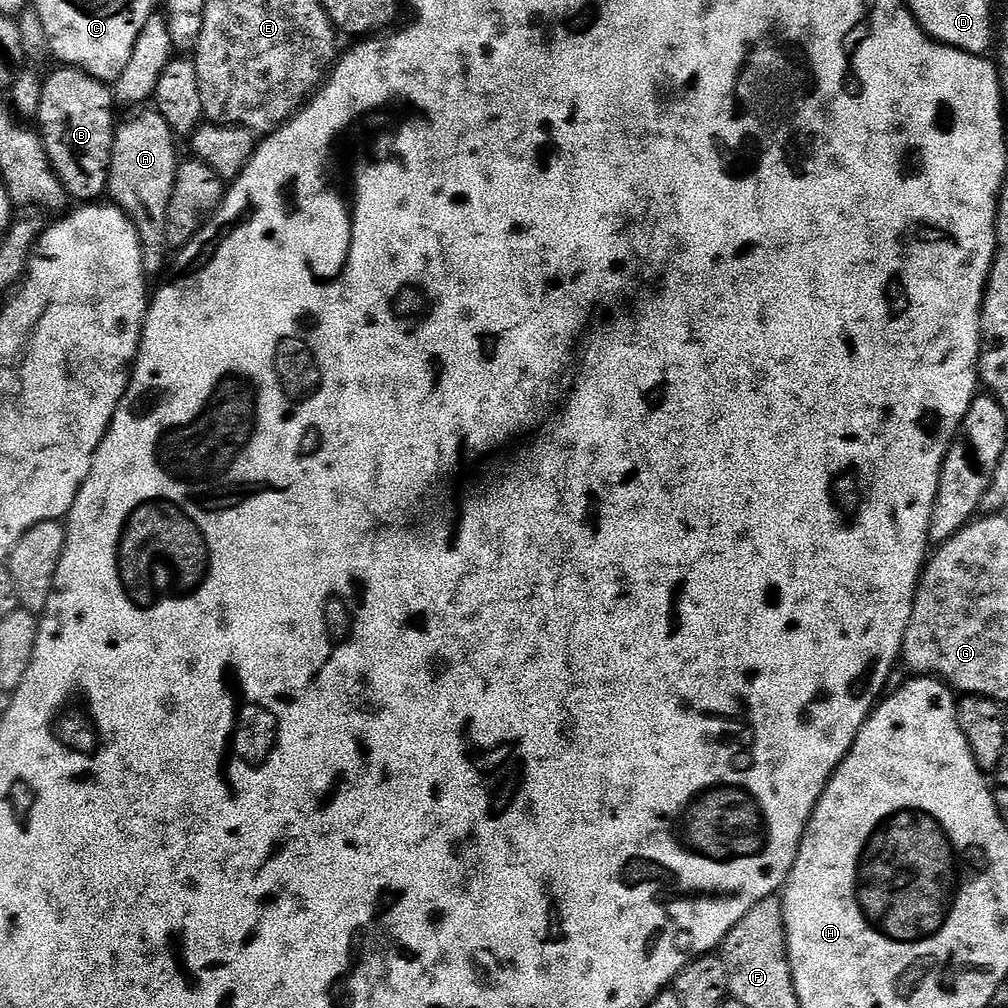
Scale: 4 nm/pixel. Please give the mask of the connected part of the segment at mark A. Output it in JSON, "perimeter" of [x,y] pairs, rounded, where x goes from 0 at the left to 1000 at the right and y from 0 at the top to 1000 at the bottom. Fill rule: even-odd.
{"perimeter":[[[139,109],[115,128],[111,146],[111,165],[107,174],[106,197],[121,207],[133,220],[143,245],[144,271],[152,272],[163,262],[165,251],[165,212],[169,192],[175,180],[175,143],[177,136],[171,132],[165,117],[154,109]]]}

